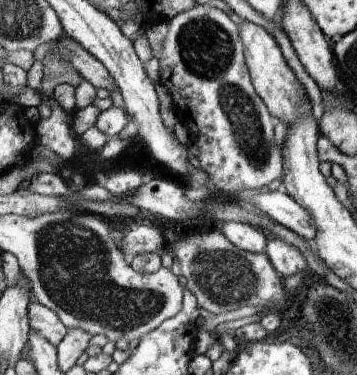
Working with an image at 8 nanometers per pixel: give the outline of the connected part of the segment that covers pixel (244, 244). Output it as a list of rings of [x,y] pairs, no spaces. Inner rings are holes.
[[[232,221],[221,223],[218,228],[236,248],[251,253],[265,252],[267,237],[266,233],[260,228],[254,228],[246,222]]]

